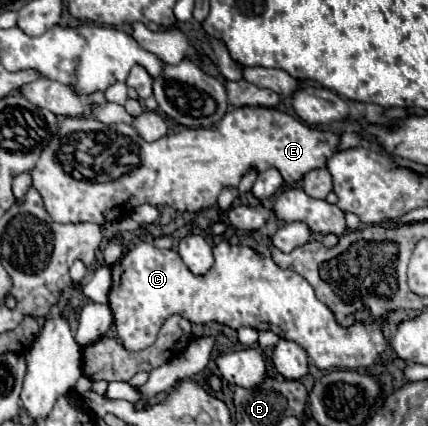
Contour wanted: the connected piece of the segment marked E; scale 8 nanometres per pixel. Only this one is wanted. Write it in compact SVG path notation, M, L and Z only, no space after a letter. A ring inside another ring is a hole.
M238 107L226 113L216 129L182 129L180 133L166 135L158 141L142 141L140 135L130 125L106 127L98 119L90 117L66 117L58 125L58 133L50 139L50 145L42 151L36 167L30 171L32 187L42 195L44 209L58 223L104 223L118 221L132 213L142 203L148 205L170 205L176 211L200 211L214 207L222 189L238 185L240 179L256 167L256 171L266 171L270 167L278 169L288 185L300 181L304 173L326 167L328 157L338 151L338 137L328 131L308 127L294 119L292 115L270 109L270 107Z

